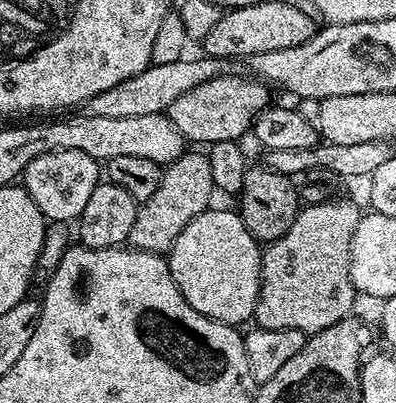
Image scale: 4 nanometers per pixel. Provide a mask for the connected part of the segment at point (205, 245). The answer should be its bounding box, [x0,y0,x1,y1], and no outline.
[168,208,262,328]

